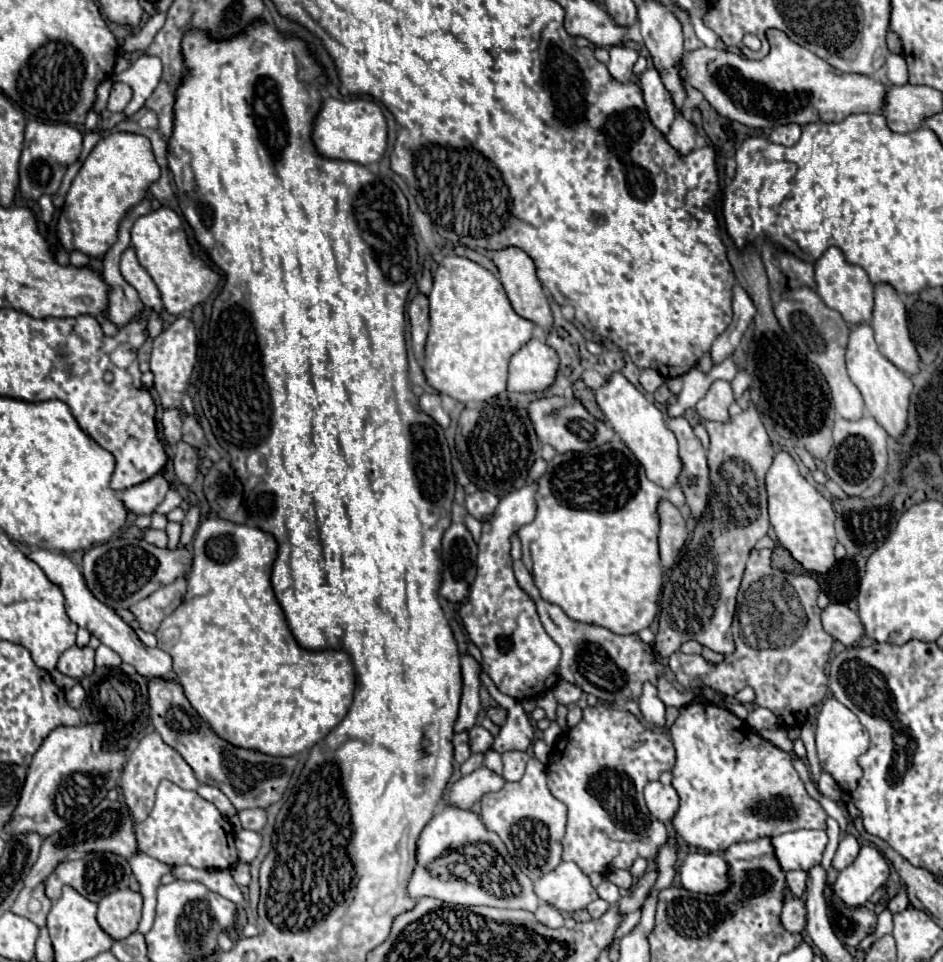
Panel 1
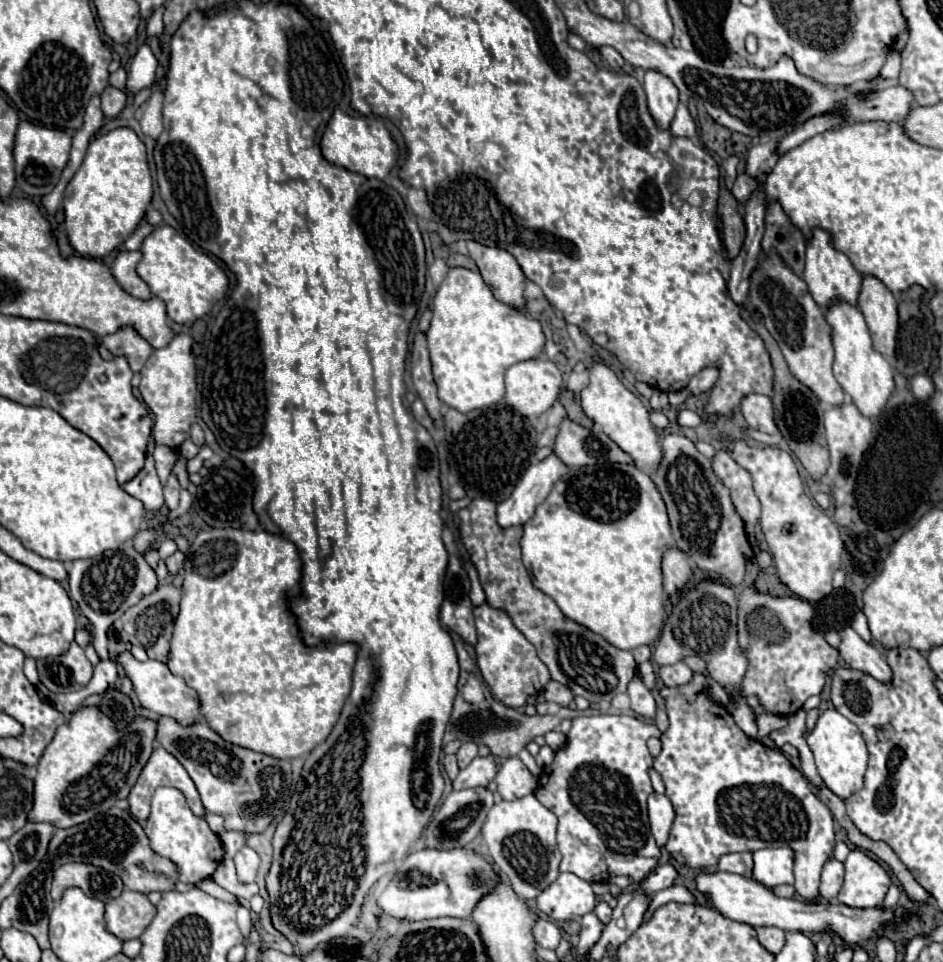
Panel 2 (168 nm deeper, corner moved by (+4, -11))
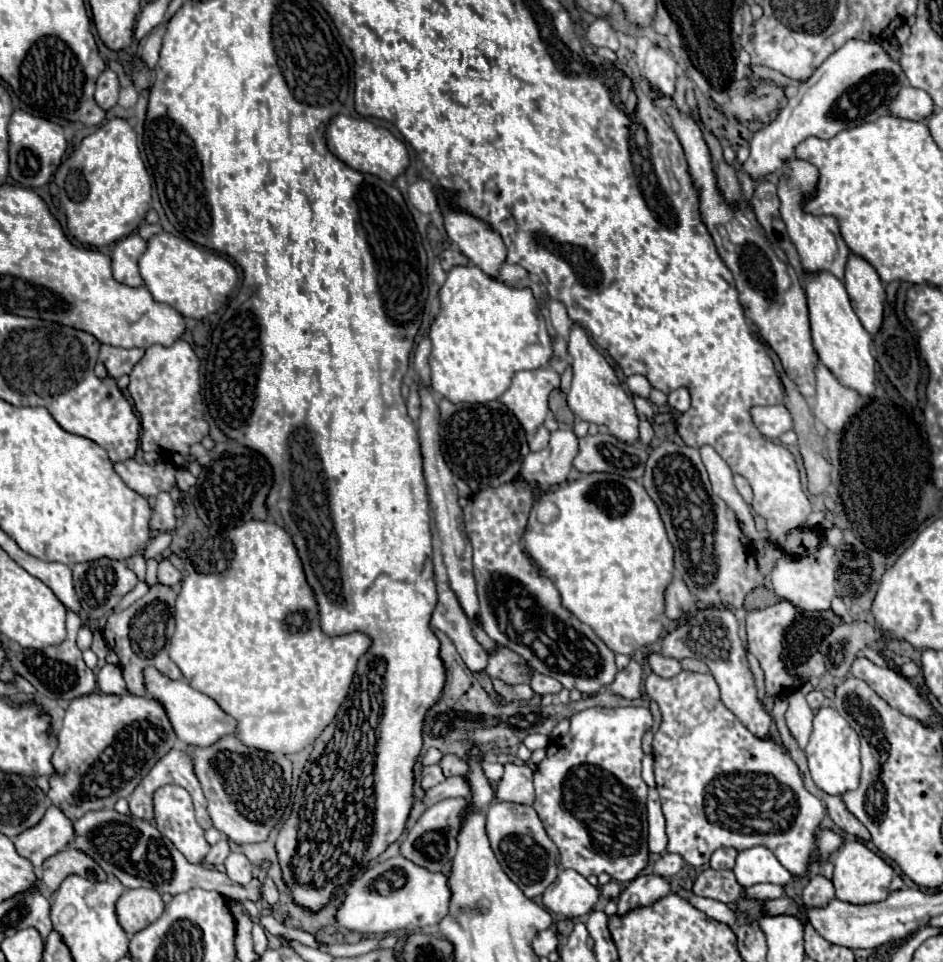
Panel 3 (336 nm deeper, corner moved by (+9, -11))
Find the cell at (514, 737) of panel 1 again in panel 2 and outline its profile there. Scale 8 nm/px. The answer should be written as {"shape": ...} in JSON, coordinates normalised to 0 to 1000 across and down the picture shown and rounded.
{"shape":[[[523,785],[504,787],[493,799],[487,801],[487,808],[480,812],[480,820],[499,820],[499,818],[516,818],[521,808],[527,804]]]}

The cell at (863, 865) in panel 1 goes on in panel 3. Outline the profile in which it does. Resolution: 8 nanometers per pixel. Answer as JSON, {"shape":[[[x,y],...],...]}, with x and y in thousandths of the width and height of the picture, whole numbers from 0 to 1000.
{"shape":[[[912,874],[897,876],[889,883],[884,891],[884,922],[887,922],[887,932],[897,939],[927,939],[935,937],[942,932],[942,922],[946,914],[946,901],[933,893],[929,887],[925,887],[918,878]]]}

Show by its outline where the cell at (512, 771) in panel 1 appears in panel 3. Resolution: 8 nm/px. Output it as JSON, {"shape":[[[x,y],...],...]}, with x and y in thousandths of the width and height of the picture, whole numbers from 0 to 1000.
{"shape":[[[537,793],[534,806],[526,816],[526,831],[528,833],[543,833],[543,835],[566,835],[566,816],[564,816],[564,799],[560,795]]]}

